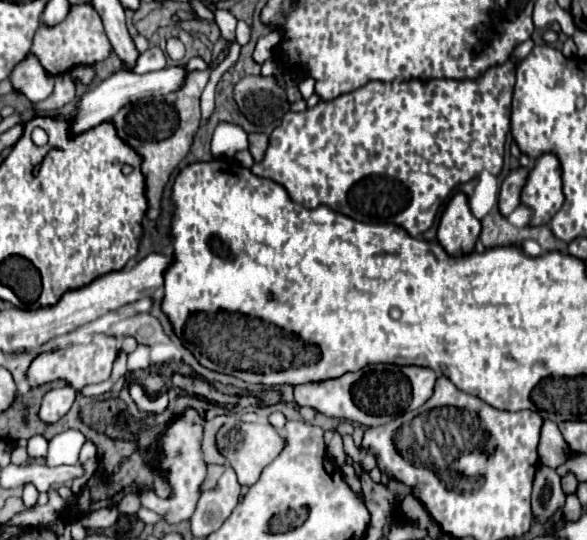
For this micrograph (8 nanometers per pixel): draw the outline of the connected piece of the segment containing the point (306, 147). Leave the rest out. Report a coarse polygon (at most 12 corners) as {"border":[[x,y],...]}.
{"border":[[514,64],[288,112],[250,170],[424,234],[498,176]]}

